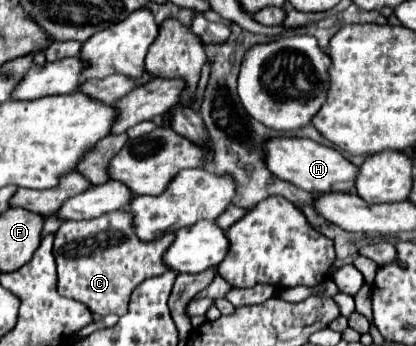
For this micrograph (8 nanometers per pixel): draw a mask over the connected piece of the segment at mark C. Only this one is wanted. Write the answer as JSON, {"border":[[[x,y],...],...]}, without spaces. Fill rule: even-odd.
{"border":[[[116,210],[92,220],[62,222],[54,234],[54,258],[58,266],[60,296],[82,302],[98,316],[122,316],[128,310],[130,292],[142,280],[158,276],[168,268],[162,264],[162,252],[172,244],[174,234],[166,234],[154,242],[142,242],[130,230],[130,212]]]}

